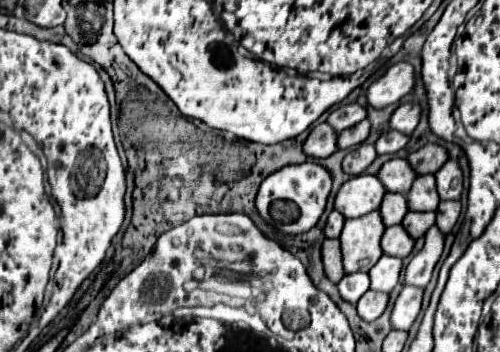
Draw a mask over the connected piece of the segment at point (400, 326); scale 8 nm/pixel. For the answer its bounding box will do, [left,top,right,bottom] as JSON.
[391,286,423,332]

